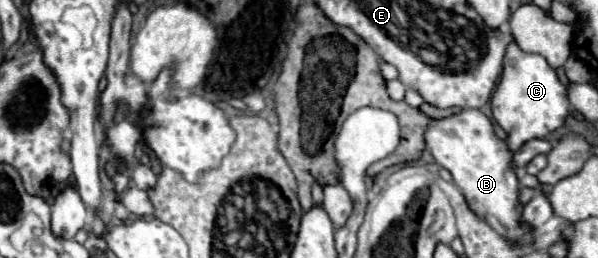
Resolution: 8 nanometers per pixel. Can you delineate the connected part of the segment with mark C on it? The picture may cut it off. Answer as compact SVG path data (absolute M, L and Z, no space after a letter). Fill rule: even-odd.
M511 43L503 59L501 81L491 97L491 109L493 119L507 133L507 147L515 153L523 143L543 139L551 131L559 129L569 115L571 105L567 99L567 87L559 83L555 69L551 69L541 55L523 53L515 43Z

